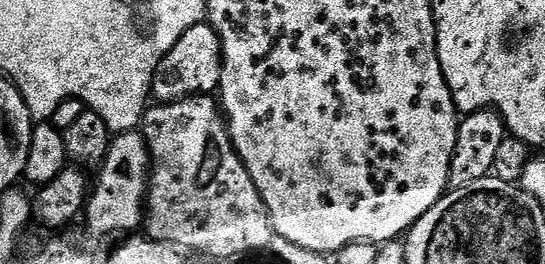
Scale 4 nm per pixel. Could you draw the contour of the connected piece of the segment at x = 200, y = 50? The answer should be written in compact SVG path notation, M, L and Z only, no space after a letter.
M210 23L195 25L170 47L170 51L158 63L158 71L152 80L151 96L160 103L171 103L181 101L187 97L198 97L201 95L212 95L220 88L222 79L222 43L220 36L214 31Z

